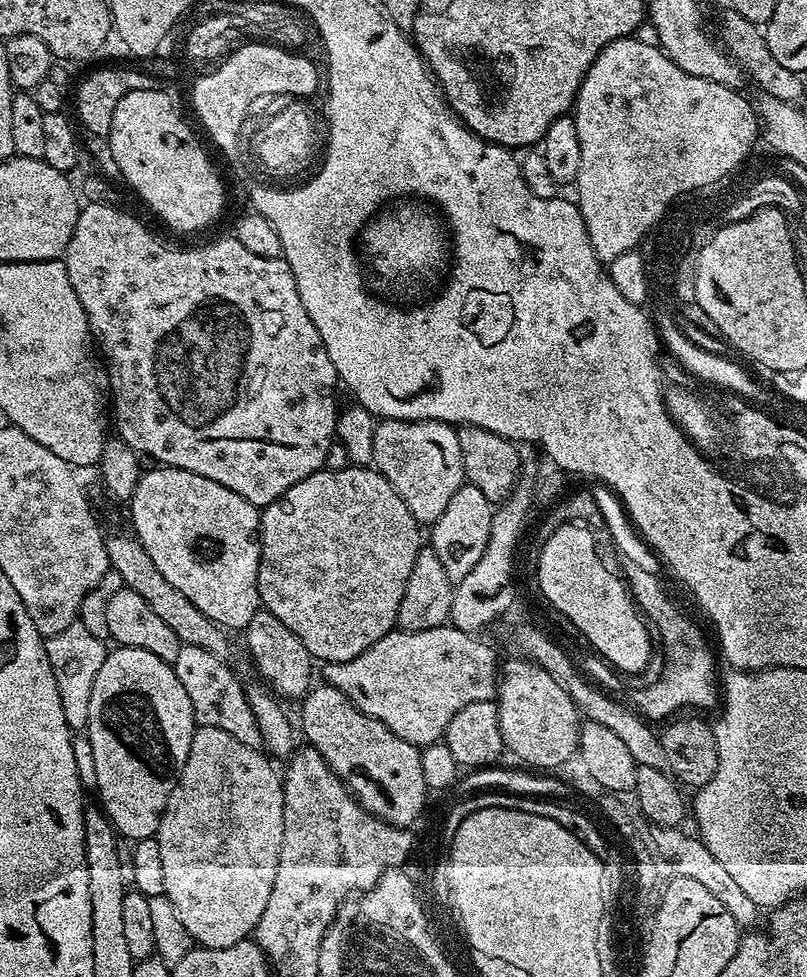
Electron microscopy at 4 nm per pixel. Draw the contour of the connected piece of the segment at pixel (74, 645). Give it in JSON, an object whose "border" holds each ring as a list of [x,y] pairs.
{"border":[[[76,621],[58,634],[47,637],[44,649],[50,659],[62,703],[62,714],[66,717],[68,727],[74,732],[83,731],[89,720],[90,693],[93,690],[95,675],[105,661],[107,645],[105,641],[90,634],[81,622]]]}

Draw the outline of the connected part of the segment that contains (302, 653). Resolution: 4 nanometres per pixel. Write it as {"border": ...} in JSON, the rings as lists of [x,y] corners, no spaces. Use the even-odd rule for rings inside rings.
{"border":[[[263,610],[256,612],[254,618],[250,618],[248,625],[243,628],[242,636],[248,643],[248,652],[252,655],[257,670],[265,676],[263,679],[266,681],[267,687],[277,697],[283,698],[285,701],[288,699],[296,702],[308,693],[309,688],[313,687],[314,657],[306,650],[302,638],[298,638],[298,634],[294,634],[294,630],[286,630],[286,626],[282,626],[282,622],[278,622],[278,618],[274,618],[274,614]]]}

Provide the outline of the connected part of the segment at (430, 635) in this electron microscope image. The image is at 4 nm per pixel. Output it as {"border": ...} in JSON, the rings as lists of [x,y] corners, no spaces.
{"border":[[[451,626],[435,628],[434,630],[422,630],[421,632],[393,630],[386,633],[382,638],[378,638],[378,642],[374,642],[374,646],[370,646],[362,654],[358,654],[358,658],[347,660],[341,664],[325,663],[323,668],[323,679],[327,684],[334,686],[338,690],[342,690],[342,694],[346,694],[348,701],[350,701],[359,712],[366,714],[370,718],[378,718],[378,722],[382,722],[390,731],[394,734],[398,734],[398,738],[406,738],[406,742],[417,746],[437,743],[437,741],[443,737],[450,718],[454,718],[454,714],[458,714],[458,710],[462,710],[462,706],[470,706],[470,702],[496,700],[498,696],[498,664],[496,668],[495,650],[492,649],[490,645],[483,644],[480,638],[477,638],[475,635],[463,632]]]}

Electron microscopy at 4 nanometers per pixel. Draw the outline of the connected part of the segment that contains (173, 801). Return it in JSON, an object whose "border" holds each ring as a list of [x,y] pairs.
{"border":[[[197,727],[194,738],[190,742],[190,754],[186,758],[186,766],[182,766],[180,777],[176,780],[174,790],[170,794],[170,798],[166,802],[166,810],[160,819],[160,825],[156,831],[154,839],[158,842],[158,851],[162,853],[162,867],[166,874],[166,890],[164,895],[168,901],[174,906],[174,910],[178,913],[178,918],[182,922],[182,926],[186,926],[186,931],[190,934],[190,938],[202,948],[225,948],[226,946],[234,946],[238,942],[249,939],[255,933],[258,926],[258,918],[262,918],[262,910],[266,910],[266,901],[270,898],[270,890],[274,890],[274,874],[278,874],[278,854],[282,850],[282,826],[284,825],[284,786],[282,783],[281,773],[278,768],[272,764],[273,761],[260,748],[251,748],[242,742],[238,742],[238,738],[233,738],[231,734],[226,734],[226,730],[218,730],[217,728],[202,728]]]}

